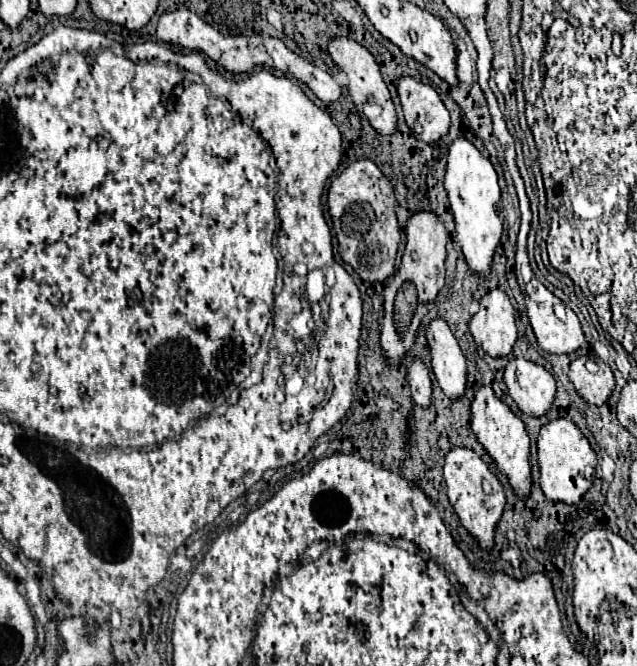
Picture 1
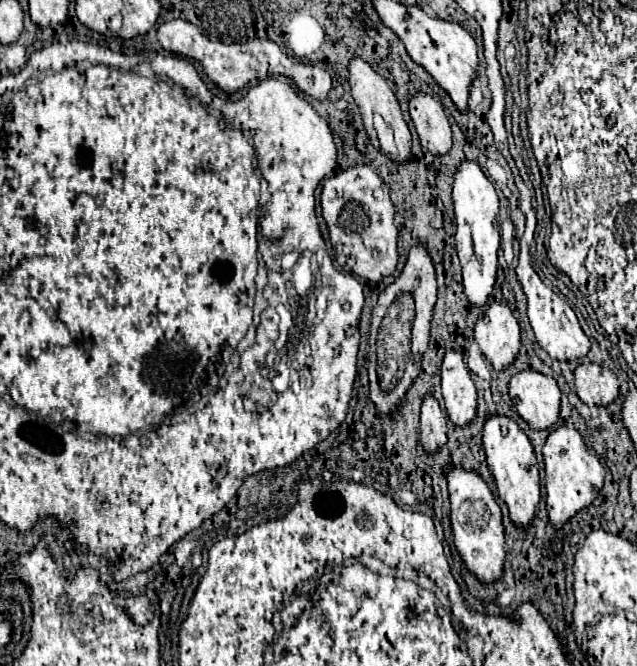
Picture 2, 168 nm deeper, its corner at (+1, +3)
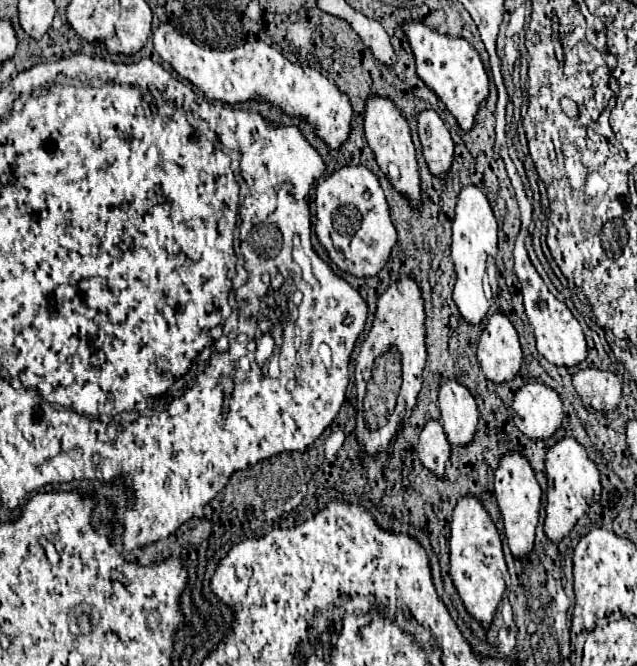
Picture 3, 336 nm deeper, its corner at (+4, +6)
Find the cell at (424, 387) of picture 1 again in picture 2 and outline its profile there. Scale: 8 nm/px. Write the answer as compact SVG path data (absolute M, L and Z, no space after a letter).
M426 396L420 414L420 444L428 454L436 454L446 444L446 418L434 396Z

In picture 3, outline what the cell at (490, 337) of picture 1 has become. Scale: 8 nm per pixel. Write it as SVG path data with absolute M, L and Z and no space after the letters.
M497 311L489 317L489 323L485 325L479 339L477 359L485 377L493 383L511 381L521 369L523 353L519 335L503 313Z

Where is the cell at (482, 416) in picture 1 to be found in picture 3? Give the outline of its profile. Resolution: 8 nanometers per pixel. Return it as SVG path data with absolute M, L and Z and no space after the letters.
M507 451L495 469L495 497L503 515L507 543L511 547L513 557L523 557L533 549L535 541L535 527L539 521L539 507L541 507L541 487L531 471L531 465L519 451Z

